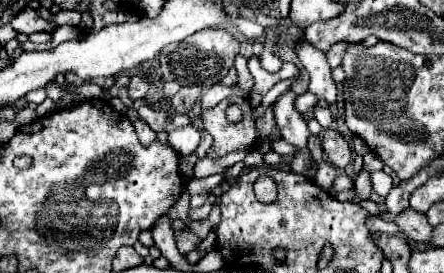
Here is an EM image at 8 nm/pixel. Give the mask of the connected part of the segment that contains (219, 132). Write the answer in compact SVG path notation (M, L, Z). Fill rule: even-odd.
M227 97L217 107L203 111L201 117L203 117L205 129L213 137L213 145L207 151L209 159L219 159L233 151L251 149L257 141L261 141L261 135L255 129L255 117L251 109L253 107L245 97ZM231 103L239 103L243 107L241 123L229 123L225 119L225 107Z

